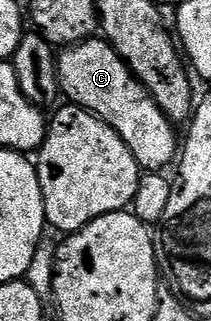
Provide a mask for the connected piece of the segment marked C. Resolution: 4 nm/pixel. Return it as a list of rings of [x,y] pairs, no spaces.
[[[94,37],[64,48],[57,61],[57,80],[61,82],[61,95],[72,106],[81,107],[98,115],[111,125],[115,133],[131,149],[137,166],[149,173],[161,173],[169,162],[179,155],[179,131],[175,124],[159,109],[149,91],[134,77],[113,45],[101,37]]]

